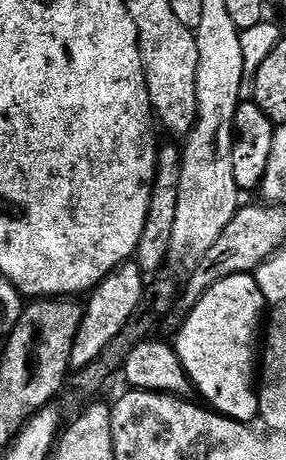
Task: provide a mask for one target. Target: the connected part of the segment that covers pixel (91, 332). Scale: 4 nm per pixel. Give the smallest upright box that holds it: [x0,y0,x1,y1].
[72,261,148,369]

